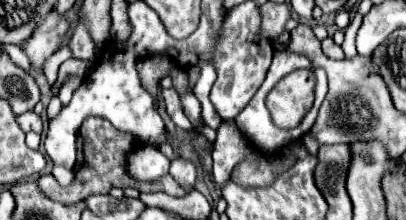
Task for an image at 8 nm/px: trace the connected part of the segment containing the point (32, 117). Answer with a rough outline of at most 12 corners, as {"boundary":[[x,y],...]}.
{"boundary":[[34,111],[18,115],[26,133],[42,133],[42,119]]}

